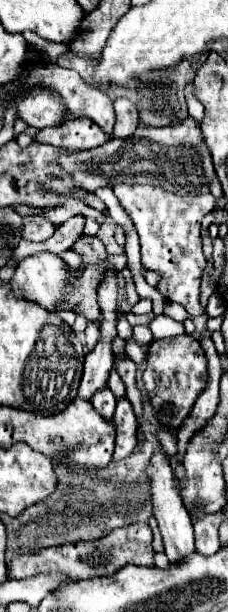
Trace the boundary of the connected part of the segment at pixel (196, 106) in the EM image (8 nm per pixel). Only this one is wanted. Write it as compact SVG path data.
M191 82L185 89L187 108L189 114L200 123L204 115L204 107L201 102L194 96L193 88L193 83Z

